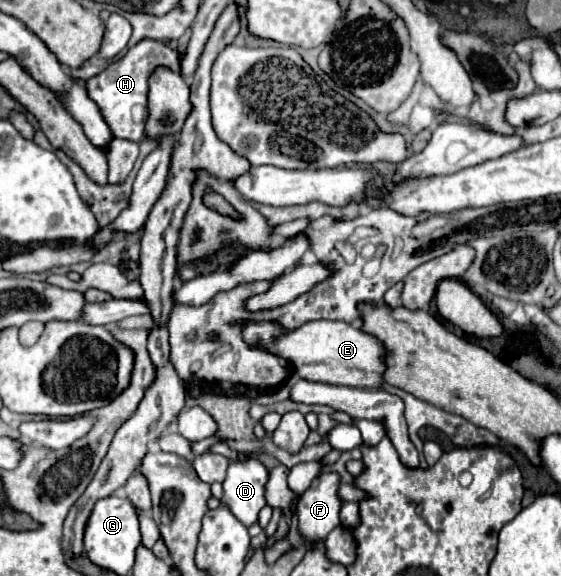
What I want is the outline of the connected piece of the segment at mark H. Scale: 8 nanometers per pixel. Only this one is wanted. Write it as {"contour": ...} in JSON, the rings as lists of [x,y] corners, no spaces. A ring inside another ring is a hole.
{"contour":[[[140,40],[140,44],[132,46],[120,60],[112,62],[104,72],[84,82],[88,96],[92,96],[92,102],[100,108],[100,112],[104,112],[104,120],[108,120],[108,128],[112,128],[116,138],[126,138],[132,142],[142,140],[144,122],[148,116],[148,76],[152,76],[152,72],[160,66],[180,72],[178,50],[158,40]]]}

